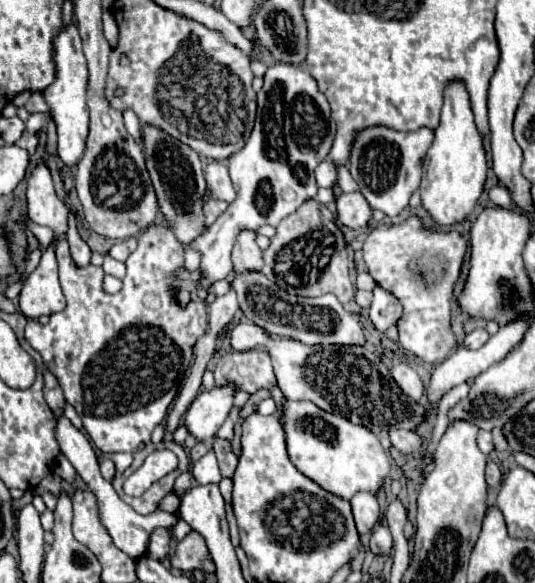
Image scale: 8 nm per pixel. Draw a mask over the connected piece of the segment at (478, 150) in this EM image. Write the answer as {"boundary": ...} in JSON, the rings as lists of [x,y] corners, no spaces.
{"boundary":[[[449,82],[443,92],[441,122],[435,128],[435,138],[425,158],[425,178],[419,186],[423,206],[441,226],[453,226],[465,220],[483,192],[485,174],[487,158],[483,136],[475,126],[467,88],[463,86],[463,82]]]}

